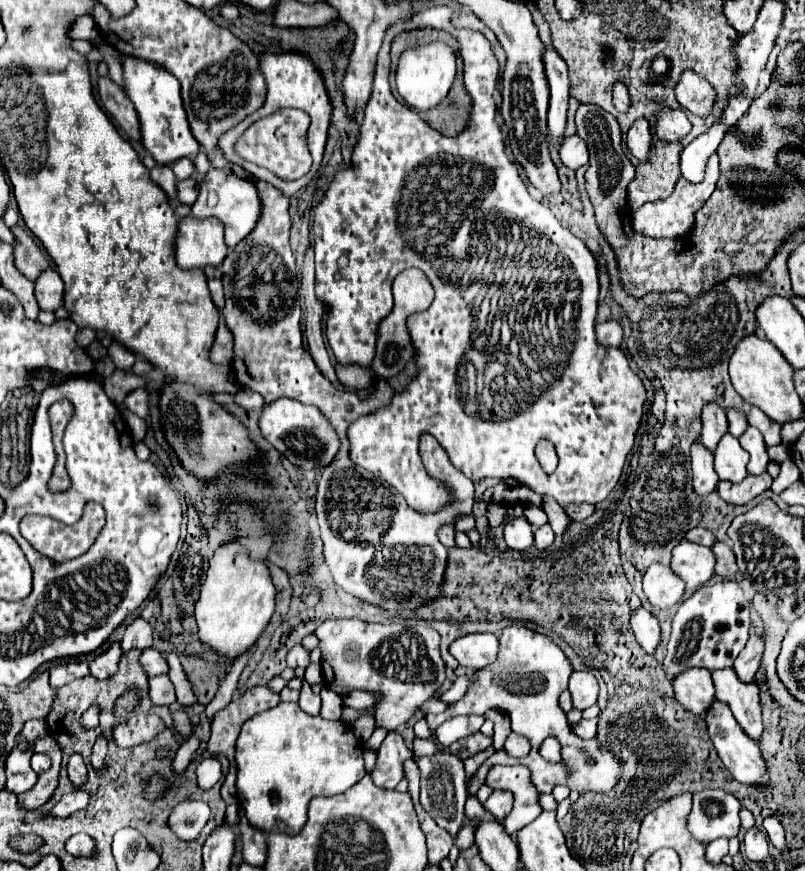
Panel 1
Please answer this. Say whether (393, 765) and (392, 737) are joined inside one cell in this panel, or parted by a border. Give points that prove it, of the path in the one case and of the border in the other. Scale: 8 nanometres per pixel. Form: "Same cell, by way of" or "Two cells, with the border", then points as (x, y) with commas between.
Same cell, by way of (392, 751)

